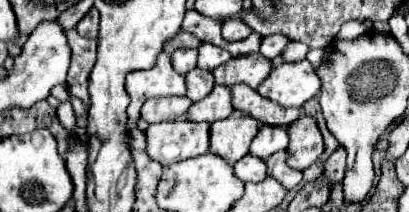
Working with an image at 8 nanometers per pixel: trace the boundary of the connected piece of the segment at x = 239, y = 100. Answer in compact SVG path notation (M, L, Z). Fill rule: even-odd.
M236 84L232 86L232 96L234 96L234 108L254 116L262 124L274 124L274 126L284 126L288 128L294 120L300 118L300 108L282 108L280 104L262 98L254 88L246 84Z

